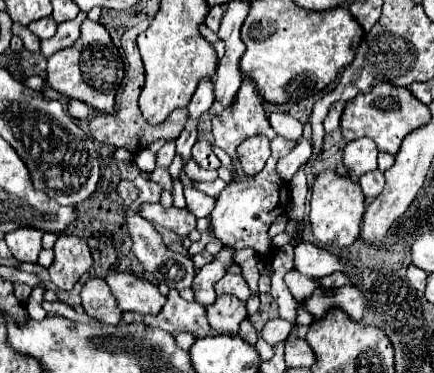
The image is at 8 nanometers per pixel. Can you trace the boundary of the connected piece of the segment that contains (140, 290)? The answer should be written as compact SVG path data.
M110 273L106 277L110 291L116 295L122 311L138 311L138 313L160 313L166 297L146 279L140 279L130 273Z

